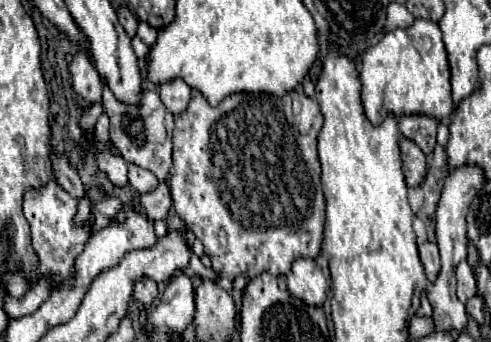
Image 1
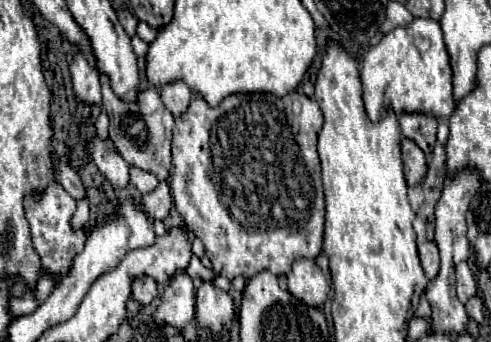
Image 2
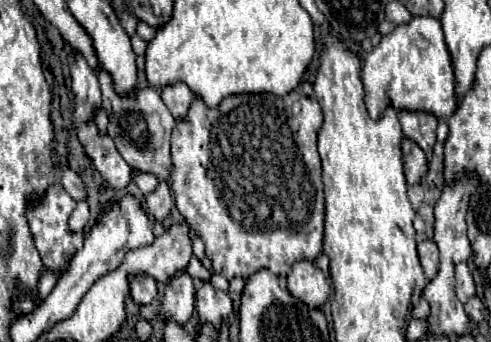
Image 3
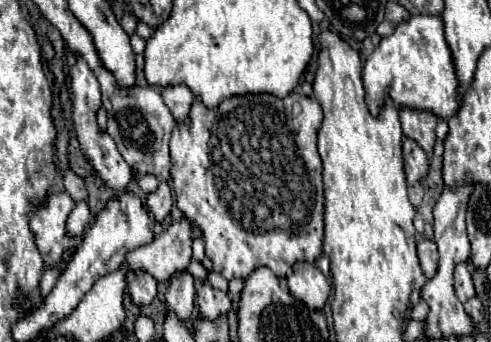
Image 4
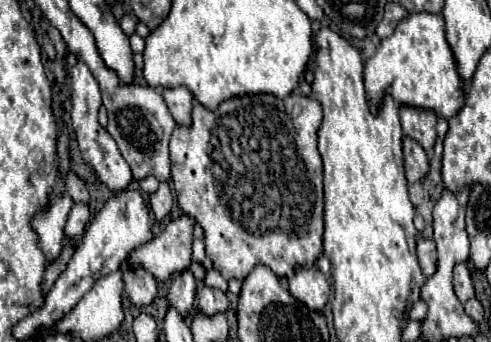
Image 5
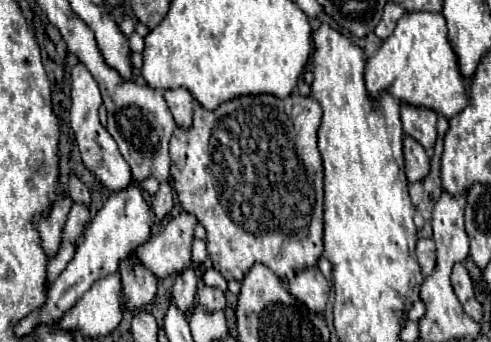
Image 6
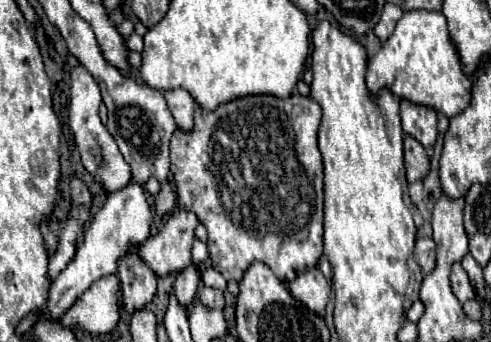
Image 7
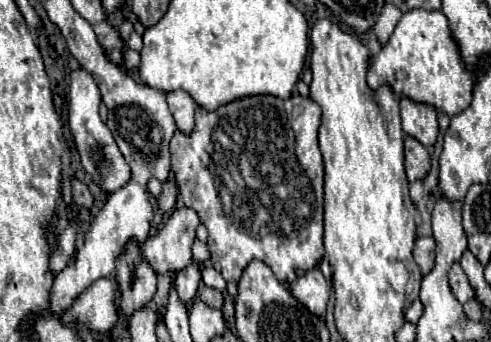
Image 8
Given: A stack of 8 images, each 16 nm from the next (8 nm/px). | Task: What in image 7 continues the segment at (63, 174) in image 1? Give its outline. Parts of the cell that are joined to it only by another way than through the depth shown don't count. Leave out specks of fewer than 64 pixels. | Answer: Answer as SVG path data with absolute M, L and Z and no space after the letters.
M78 178L70 180L70 188L72 188L72 202L90 208L92 206L92 194L88 190L88 186L84 182L80 182Z

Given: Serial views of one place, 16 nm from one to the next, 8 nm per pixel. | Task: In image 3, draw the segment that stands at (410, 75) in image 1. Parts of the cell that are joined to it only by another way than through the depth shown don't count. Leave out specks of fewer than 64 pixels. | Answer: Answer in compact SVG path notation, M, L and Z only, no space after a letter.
M412 16L408 24L400 24L392 34L384 36L380 44L364 58L362 82L364 82L364 102L372 118L380 118L386 102L392 102L396 110L426 110L436 118L450 118L452 112L456 112L458 108L458 98L454 92L456 80L454 80L452 58L444 42L440 18Z

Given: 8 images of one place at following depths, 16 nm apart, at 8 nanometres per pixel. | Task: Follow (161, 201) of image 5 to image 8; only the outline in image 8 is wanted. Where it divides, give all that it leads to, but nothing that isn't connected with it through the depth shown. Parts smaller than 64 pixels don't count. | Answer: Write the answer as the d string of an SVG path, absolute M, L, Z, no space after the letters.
M164 182L164 190L162 190L162 196L158 198L158 204L160 204L160 210L162 212L168 212L172 210L176 204L178 204L178 184L176 182Z

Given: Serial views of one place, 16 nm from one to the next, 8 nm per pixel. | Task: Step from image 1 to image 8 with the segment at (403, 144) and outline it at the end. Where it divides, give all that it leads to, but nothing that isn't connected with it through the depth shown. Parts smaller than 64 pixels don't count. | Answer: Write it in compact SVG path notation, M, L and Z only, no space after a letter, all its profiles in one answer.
M412 136L404 138L404 156L406 156L406 176L410 182L420 180L430 170L428 150Z

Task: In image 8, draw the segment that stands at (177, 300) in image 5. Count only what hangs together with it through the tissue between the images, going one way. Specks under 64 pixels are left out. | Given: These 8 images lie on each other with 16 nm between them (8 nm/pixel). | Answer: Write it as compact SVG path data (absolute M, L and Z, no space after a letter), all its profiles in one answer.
M192 260L184 270L180 270L176 274L176 290L180 292L180 300L184 300L186 304L194 300L198 284L200 284L200 262Z

